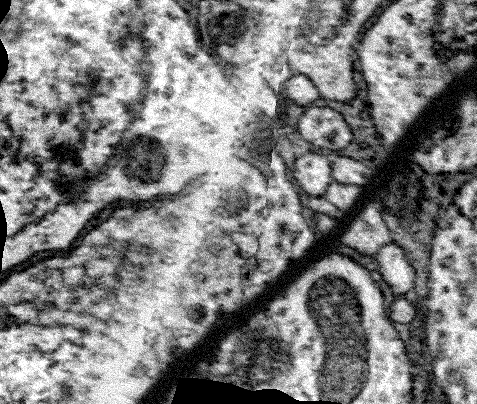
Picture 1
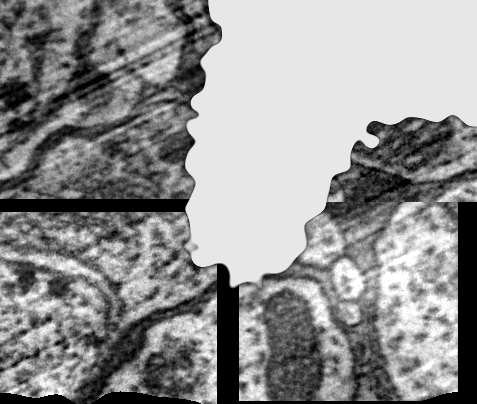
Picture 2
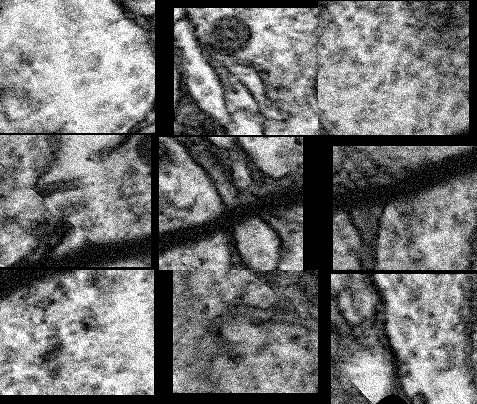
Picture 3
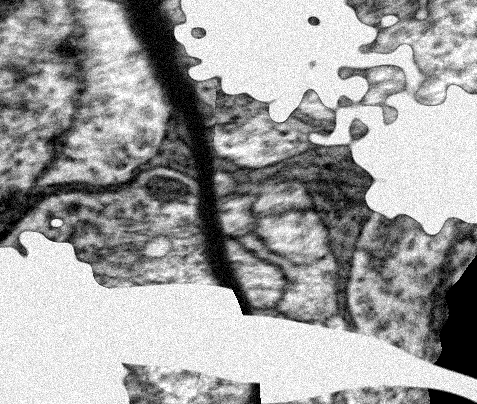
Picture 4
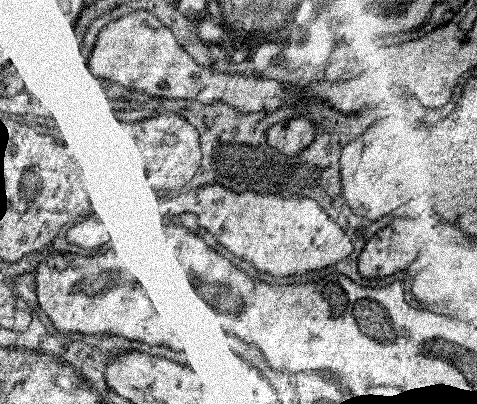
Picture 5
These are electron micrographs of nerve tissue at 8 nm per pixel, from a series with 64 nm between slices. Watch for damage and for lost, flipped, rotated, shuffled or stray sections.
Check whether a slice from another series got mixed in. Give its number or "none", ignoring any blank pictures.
5

